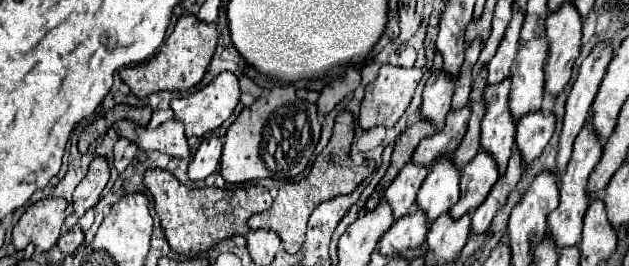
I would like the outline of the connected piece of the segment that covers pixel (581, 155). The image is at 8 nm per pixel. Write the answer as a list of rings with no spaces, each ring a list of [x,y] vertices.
[[[591,119],[587,121],[587,125],[581,129],[581,133],[577,135],[575,139],[575,145],[573,145],[573,155],[567,163],[567,171],[563,173],[561,181],[559,181],[559,193],[561,193],[561,201],[559,201],[559,207],[549,215],[547,223],[549,223],[549,233],[551,237],[555,239],[557,247],[563,249],[563,247],[569,247],[569,245],[579,245],[579,239],[581,239],[581,227],[583,227],[583,215],[587,211],[587,205],[589,205],[589,199],[587,199],[587,193],[585,193],[585,187],[587,187],[587,179],[591,175],[591,171],[595,169],[595,165],[599,163],[601,159],[601,153],[603,153],[603,143],[599,139],[599,135],[595,135],[595,129],[591,125]]]

